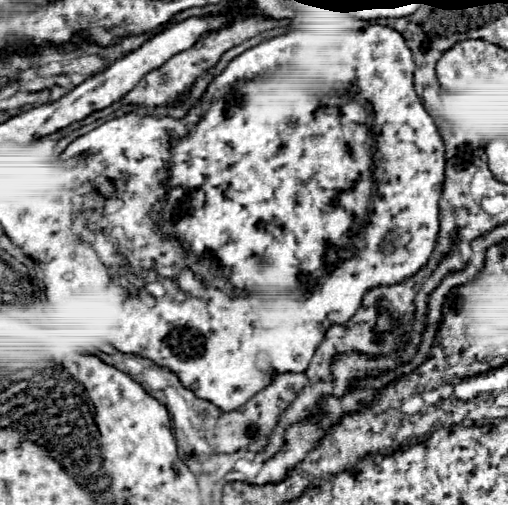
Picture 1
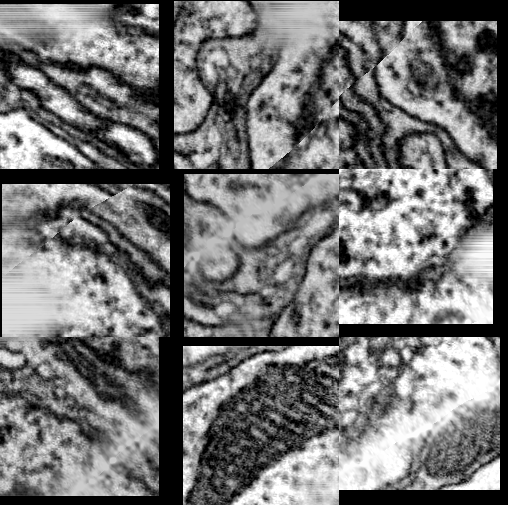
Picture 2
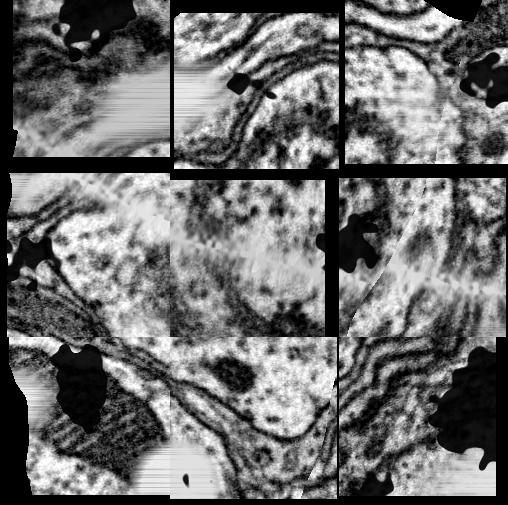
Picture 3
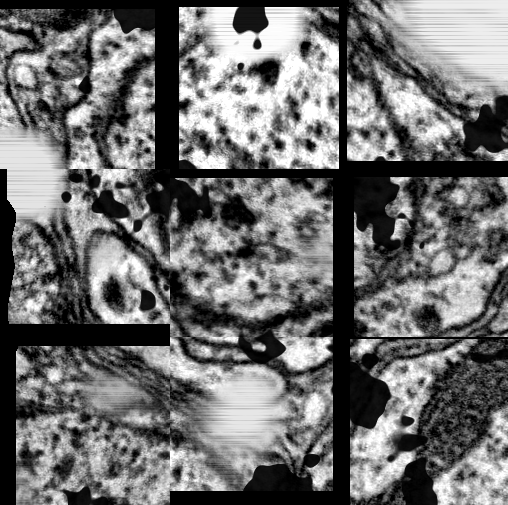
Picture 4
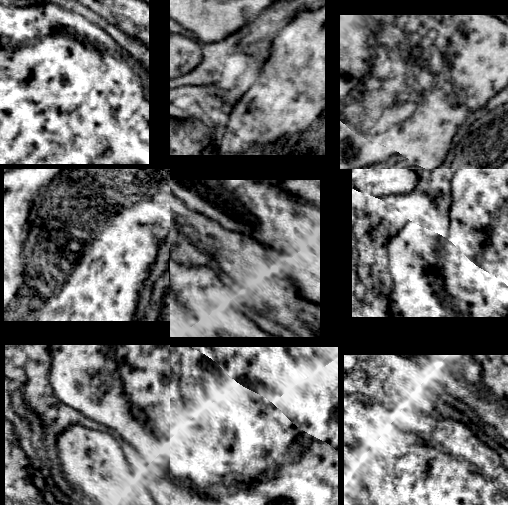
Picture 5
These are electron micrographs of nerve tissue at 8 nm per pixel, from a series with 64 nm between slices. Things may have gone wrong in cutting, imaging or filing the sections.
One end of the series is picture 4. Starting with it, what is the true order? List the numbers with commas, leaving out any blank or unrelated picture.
4, 5, 2, 1, 3

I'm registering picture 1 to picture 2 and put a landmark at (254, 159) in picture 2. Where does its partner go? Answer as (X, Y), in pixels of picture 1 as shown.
(438, 206)

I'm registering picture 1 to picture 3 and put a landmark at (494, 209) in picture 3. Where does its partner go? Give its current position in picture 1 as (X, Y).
(473, 219)

